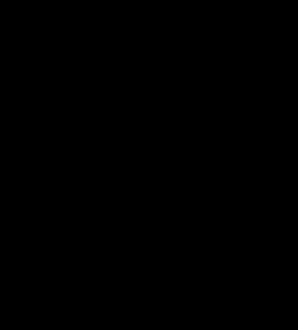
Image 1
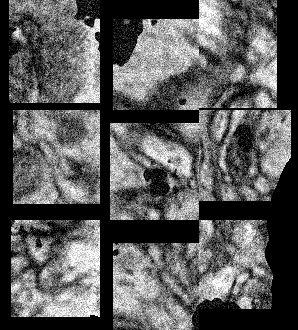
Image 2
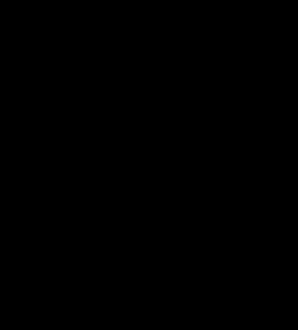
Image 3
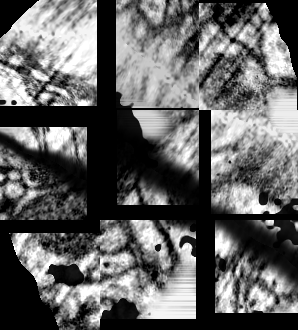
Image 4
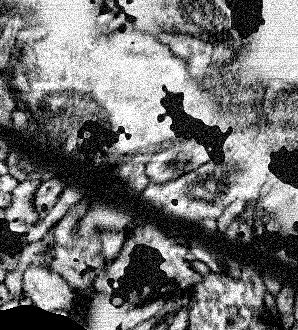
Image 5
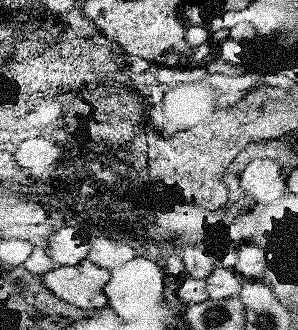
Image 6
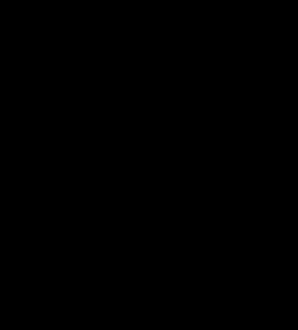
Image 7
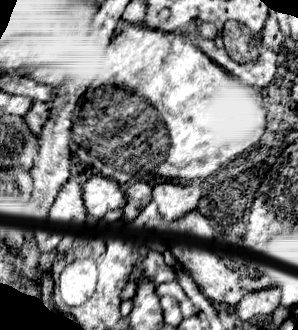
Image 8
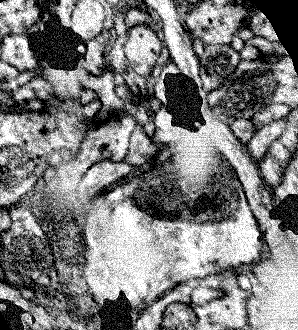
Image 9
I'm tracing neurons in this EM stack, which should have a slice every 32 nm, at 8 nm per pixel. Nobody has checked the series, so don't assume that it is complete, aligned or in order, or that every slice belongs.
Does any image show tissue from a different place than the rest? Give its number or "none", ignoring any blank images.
6

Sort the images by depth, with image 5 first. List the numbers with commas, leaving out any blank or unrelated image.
5, 2, 8, 9, 4

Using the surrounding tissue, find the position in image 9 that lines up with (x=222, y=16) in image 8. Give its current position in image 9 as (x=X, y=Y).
(x=205, y=318)

